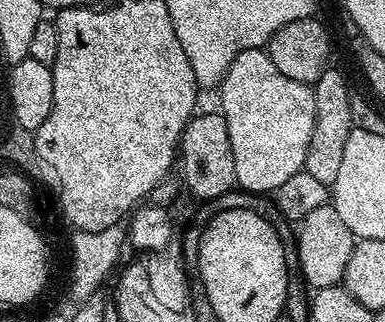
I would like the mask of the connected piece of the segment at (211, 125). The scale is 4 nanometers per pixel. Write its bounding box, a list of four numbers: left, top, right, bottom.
[179,111,235,201]

